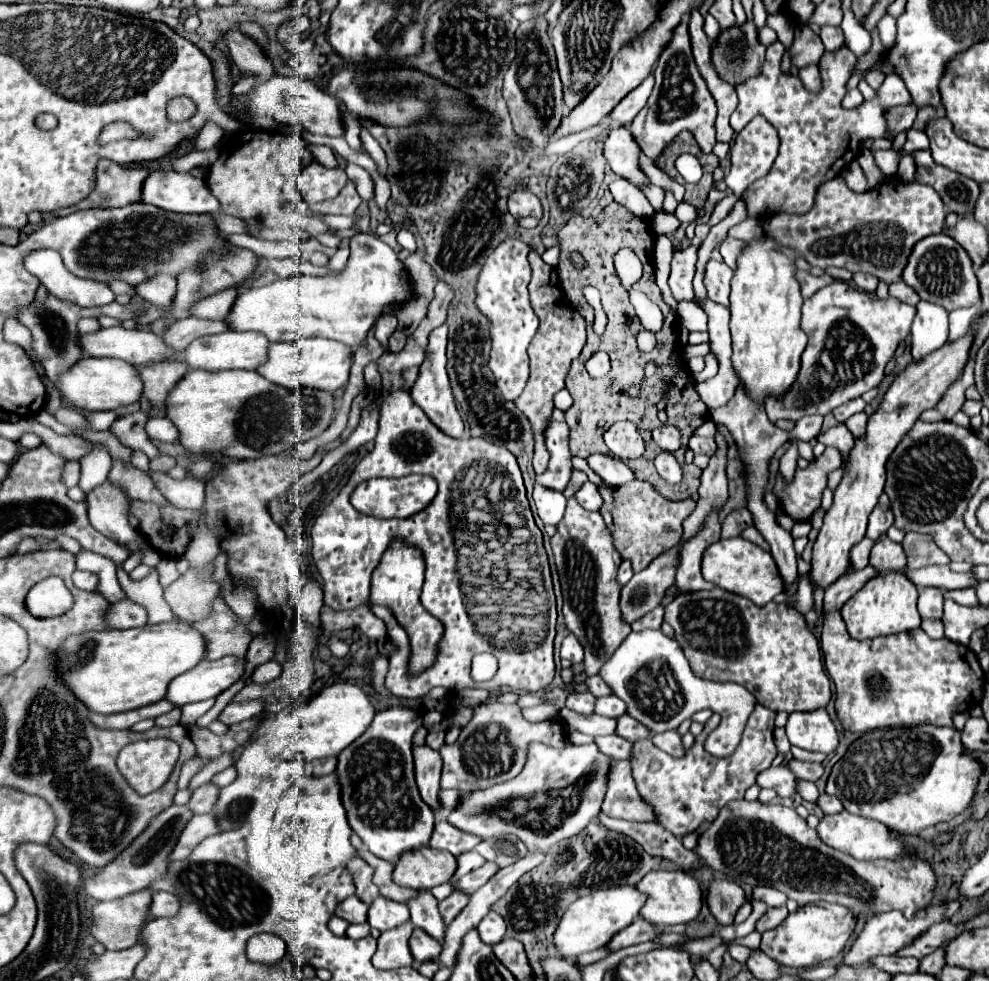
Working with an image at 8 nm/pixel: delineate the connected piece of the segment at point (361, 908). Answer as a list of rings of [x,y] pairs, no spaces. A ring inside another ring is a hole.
[[[356,895],[342,901],[336,909],[336,915],[350,921],[350,923],[364,923],[366,913],[368,913],[368,905],[364,905],[364,901],[360,901]]]

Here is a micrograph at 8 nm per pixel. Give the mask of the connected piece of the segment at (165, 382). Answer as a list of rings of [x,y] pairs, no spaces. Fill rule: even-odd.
[[[160,361],[154,365],[138,367],[144,381],[144,397],[160,409],[166,409],[166,397],[176,387],[176,383],[188,373],[184,361]]]

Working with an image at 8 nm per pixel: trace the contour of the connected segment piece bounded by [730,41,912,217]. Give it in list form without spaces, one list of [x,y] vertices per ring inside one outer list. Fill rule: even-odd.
[[[772,43],[766,51],[766,61],[764,61],[764,67],[762,67],[762,73],[758,77],[752,77],[748,79],[746,83],[742,85],[736,85],[736,93],[738,93],[738,107],[736,111],[732,113],[730,117],[730,125],[732,129],[738,133],[740,127],[744,127],[750,119],[754,119],[756,115],[762,115],[766,117],[774,129],[778,131],[778,137],[780,137],[780,153],[772,165],[772,169],[768,171],[768,175],[764,175],[762,179],[756,179],[746,191],[744,191],[744,201],[748,205],[748,215],[750,217],[758,217],[760,213],[806,213],[812,205],[814,205],[814,195],[818,191],[818,187],[828,181],[828,179],[834,179],[846,163],[850,163],[856,154],[860,151],[860,143],[872,137],[885,138],[891,142],[894,140],[888,133],[888,127],[886,127],[886,121],[884,121],[884,113],[888,107],[892,105],[900,105],[900,103],[910,103],[912,97],[904,85],[904,81],[900,77],[896,77],[896,73],[885,77],[883,84],[876,91],[876,97],[872,101],[864,101],[858,109],[854,111],[844,111],[840,101],[844,99],[846,95],[846,83],[852,75],[852,69],[854,69],[854,63],[856,63],[856,57],[854,53],[848,49],[848,47],[842,47],[840,51],[836,53],[824,53],[820,63],[818,63],[821,79],[824,79],[824,87],[820,93],[810,93],[804,89],[804,85],[800,83],[798,77],[794,75],[784,75],[780,71],[780,59],[782,59],[782,43]]]

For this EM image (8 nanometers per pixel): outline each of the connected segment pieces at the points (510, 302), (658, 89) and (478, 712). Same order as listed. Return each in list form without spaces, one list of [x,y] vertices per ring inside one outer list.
[[[518,239],[502,241],[482,267],[480,281],[476,285],[476,305],[492,321],[492,355],[490,369],[496,377],[496,385],[504,399],[516,399],[528,383],[528,355],[526,349],[538,329],[538,317],[532,313],[528,301],[530,247]]]
[[[686,17],[672,31],[672,39],[662,49],[662,53],[656,61],[656,67],[654,67],[654,77],[656,77],[656,85],[652,89],[648,105],[638,113],[638,117],[630,125],[632,137],[636,137],[636,143],[640,145],[642,153],[656,163],[662,149],[684,129],[692,131],[702,153],[712,153],[712,147],[716,143],[716,137],[714,137],[716,135],[716,131],[714,131],[716,103],[694,65]]]
[[[482,703],[472,707],[474,715],[466,727],[462,727],[460,737],[452,745],[442,745],[440,755],[444,759],[442,789],[456,789],[460,793],[472,793],[476,789],[486,789],[490,785],[514,779],[524,763],[526,749],[532,741],[542,743],[560,743],[564,747],[564,727],[560,721],[540,721],[530,723],[522,717],[518,705],[500,705],[500,703]]]

